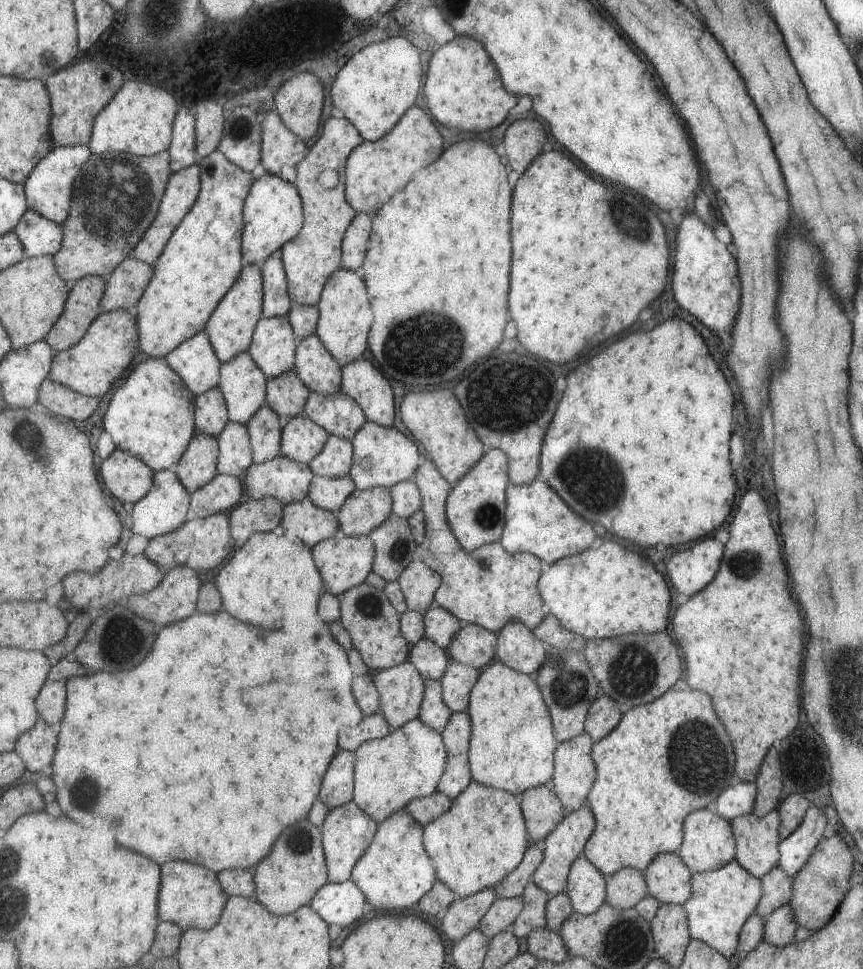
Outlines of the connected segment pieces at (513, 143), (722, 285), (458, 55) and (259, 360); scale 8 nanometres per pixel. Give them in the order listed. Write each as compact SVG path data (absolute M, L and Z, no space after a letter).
M517 120L507 126L503 143L505 143L504 163L516 174L523 174L529 164L542 154L546 132L537 120Z
M695 212L683 214L675 237L675 256L671 272L671 288L675 302L693 314L703 326L715 334L731 332L739 310L739 278L737 264L727 248L713 236Z
M456 35L447 44L437 46L427 68L423 84L425 102L429 114L447 128L457 128L473 134L490 130L500 125L518 102L503 87L483 46L469 36Z
M261 317L255 324L248 354L266 378L275 378L294 369L296 346L286 317Z

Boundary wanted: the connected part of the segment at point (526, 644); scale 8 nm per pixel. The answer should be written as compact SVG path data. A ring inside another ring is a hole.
M518 621L507 622L497 635L495 660L533 677L545 659L545 645Z

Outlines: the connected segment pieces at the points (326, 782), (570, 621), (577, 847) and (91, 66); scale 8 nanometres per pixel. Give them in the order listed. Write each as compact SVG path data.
M339 752L331 760L319 788L318 799L325 804L327 809L336 808L352 801L353 774L353 752Z
M603 542L599 546L589 548L565 556L553 564L549 564L546 572L541 572L537 580L537 592L545 605L546 612L557 618L560 626L569 632L579 634L583 639L616 638L625 634L650 634L664 632L669 622L669 604L671 594L661 574L647 565L642 556L631 550L625 550L617 542Z
M586 804L580 808L564 814L564 818L544 837L542 860L537 869L533 872L531 882L543 892L555 895L565 893L568 873L573 860L582 853L585 842L589 840L595 825L592 813Z
M81 60L57 70L45 79L51 106L50 136L54 147L88 146L97 114L124 84L123 74L110 64L97 60Z

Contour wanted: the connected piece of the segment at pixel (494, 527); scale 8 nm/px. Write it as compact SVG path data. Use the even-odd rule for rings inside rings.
M491 449L475 462L473 468L451 485L445 500L445 516L451 533L465 552L472 552L485 544L499 543L503 531L504 491L507 482L505 452Z

